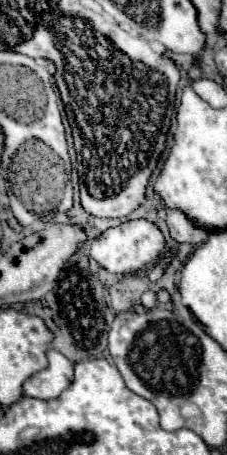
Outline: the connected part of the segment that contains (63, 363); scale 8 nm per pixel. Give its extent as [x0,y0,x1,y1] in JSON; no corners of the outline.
[23,349,73,399]

